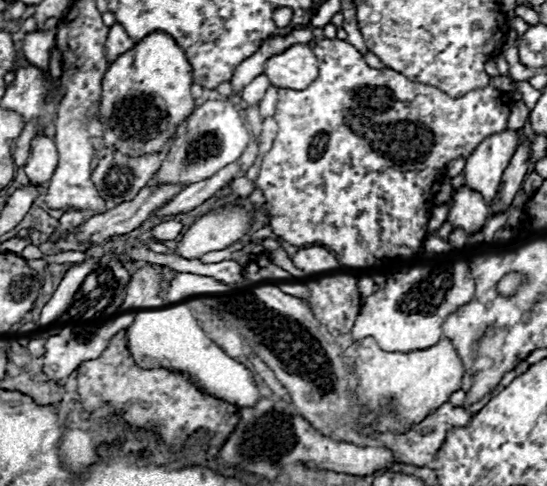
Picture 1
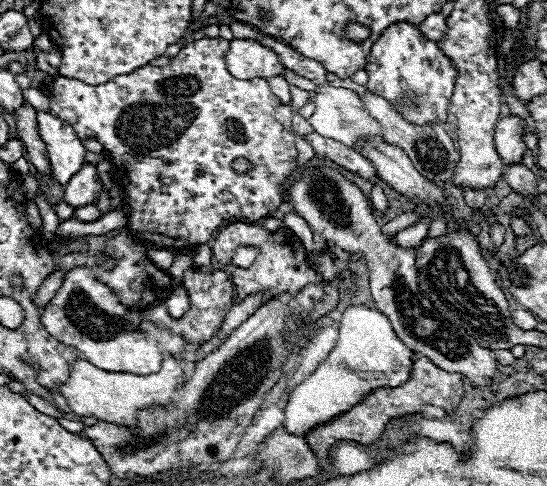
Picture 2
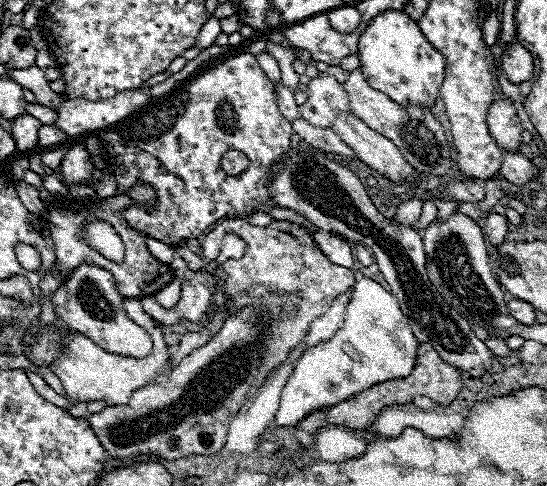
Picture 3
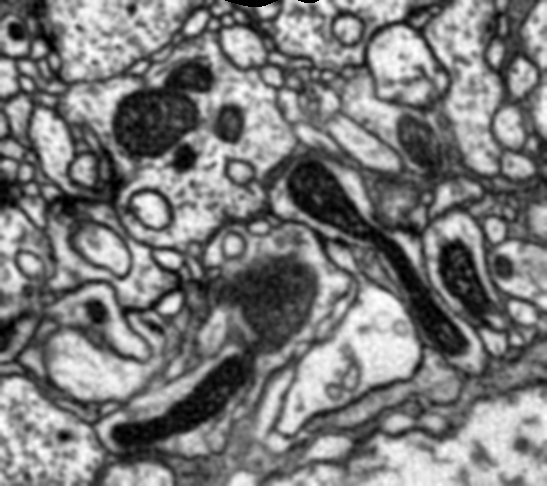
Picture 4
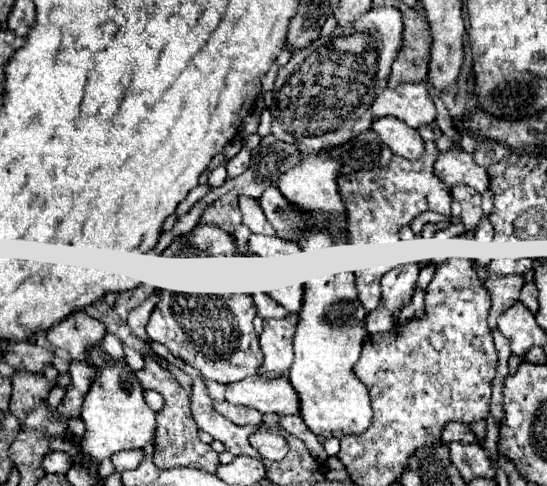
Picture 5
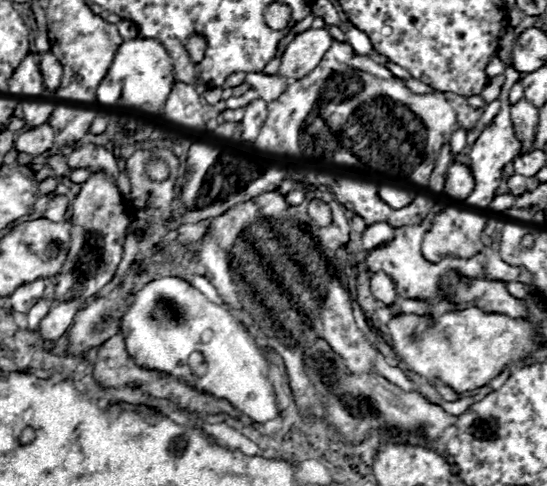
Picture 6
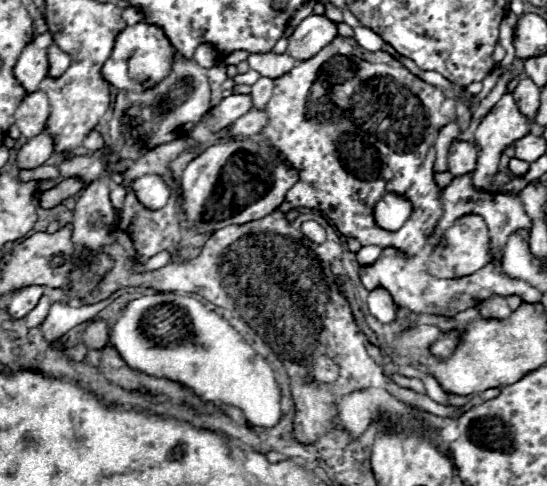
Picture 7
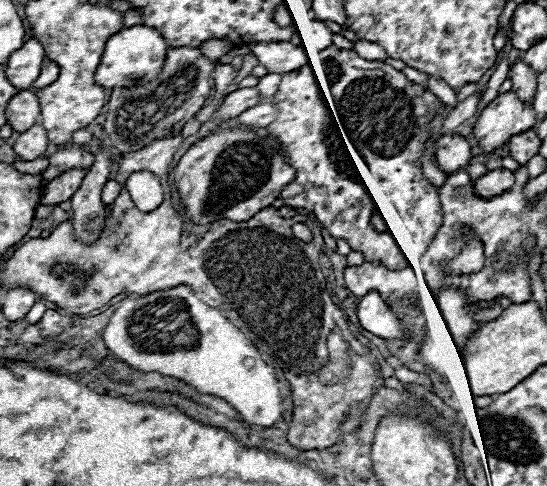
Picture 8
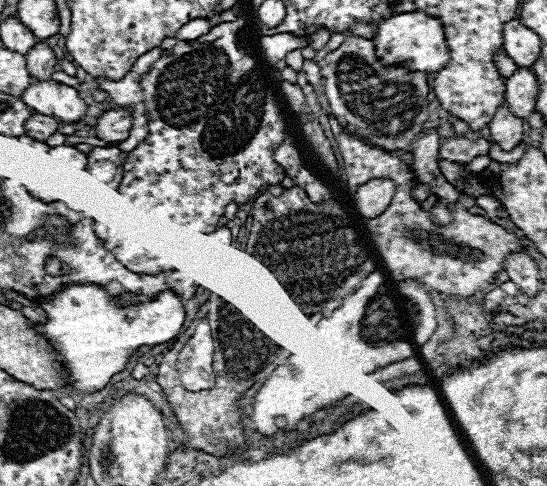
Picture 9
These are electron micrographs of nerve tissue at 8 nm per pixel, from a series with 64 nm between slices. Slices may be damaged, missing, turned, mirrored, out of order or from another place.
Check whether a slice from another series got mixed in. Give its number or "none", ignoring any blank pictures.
5

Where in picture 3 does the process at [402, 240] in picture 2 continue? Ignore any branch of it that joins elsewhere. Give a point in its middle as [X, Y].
[430, 214]

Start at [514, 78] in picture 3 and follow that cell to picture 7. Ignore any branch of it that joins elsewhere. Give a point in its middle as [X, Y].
[31, 66]

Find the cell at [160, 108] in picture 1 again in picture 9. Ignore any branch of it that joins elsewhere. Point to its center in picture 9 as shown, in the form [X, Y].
[411, 38]

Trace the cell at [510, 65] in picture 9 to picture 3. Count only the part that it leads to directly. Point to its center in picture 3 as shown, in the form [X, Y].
[491, 26]

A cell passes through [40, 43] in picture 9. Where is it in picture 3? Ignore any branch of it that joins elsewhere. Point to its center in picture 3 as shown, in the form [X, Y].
[25, 129]

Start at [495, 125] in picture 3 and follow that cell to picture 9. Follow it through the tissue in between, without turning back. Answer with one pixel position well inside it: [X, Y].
[522, 88]

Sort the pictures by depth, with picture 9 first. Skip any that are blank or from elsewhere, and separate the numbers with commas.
9, 8, 7, 6, 4, 3, 2, 1

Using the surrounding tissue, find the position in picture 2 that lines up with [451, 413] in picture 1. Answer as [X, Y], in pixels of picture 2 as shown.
[90, 432]

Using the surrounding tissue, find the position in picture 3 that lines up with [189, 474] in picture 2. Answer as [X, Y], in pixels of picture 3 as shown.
[183, 463]

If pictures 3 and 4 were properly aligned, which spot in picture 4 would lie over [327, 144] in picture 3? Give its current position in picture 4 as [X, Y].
[331, 154]

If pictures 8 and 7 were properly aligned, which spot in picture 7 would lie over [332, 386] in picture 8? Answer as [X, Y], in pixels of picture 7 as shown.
[337, 380]

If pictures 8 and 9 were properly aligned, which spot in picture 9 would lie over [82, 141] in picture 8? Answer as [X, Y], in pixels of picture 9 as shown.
[452, 138]

